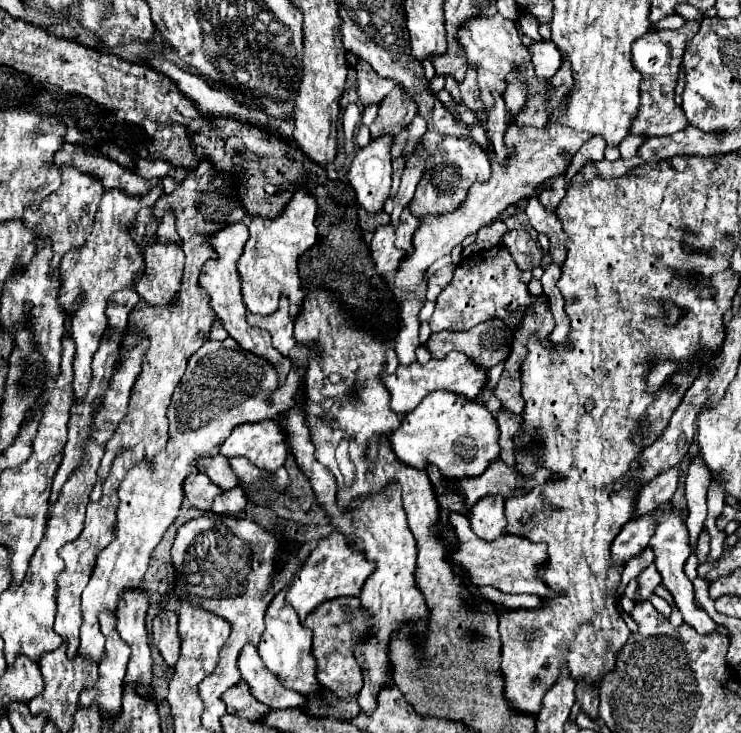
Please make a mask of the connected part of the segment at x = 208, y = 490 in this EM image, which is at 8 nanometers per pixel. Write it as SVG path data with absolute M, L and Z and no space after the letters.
M197 472L197 474L187 476L185 478L185 484L183 484L183 490L185 490L185 498L191 502L191 506L195 506L199 510L211 510L213 498L223 492L203 472Z

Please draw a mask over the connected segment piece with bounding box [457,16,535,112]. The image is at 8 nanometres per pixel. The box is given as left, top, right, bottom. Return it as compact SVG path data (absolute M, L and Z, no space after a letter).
M491 16L491 18L475 18L463 24L463 28L457 34L459 44L465 50L469 66L477 66L477 84L481 90L481 100L485 104L485 112L491 112L495 106L493 90L497 90L501 96L507 90L507 74L513 70L521 70L527 80L535 80L535 74L529 64L529 50L521 42L519 28L505 20L503 16Z

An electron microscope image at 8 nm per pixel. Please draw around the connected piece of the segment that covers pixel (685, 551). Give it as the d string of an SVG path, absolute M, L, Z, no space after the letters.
M667 502L667 504L661 504L659 508L665 508L667 514L665 516L659 516L657 518L657 530L649 542L649 546L653 548L655 552L655 564L657 564L657 570L661 572L663 576L663 586L673 594L673 600L677 604L677 608L681 610L681 616L685 620L685 624L693 626L699 634L703 636L711 636L711 634L717 634L717 628L719 624L703 610L695 604L695 596L693 596L693 584L691 580L685 576L683 572L683 566L685 566L685 560L689 558L691 554L691 548L689 548L689 532L685 528L685 522L681 518L681 514Z

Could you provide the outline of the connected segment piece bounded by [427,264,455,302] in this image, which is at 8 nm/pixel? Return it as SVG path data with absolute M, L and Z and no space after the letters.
M449 264L449 266L443 266L441 270L437 270L433 276L429 276L429 280L427 280L427 300L429 302L435 302L437 296L443 292L443 288L451 282L453 270L455 270L455 264Z

